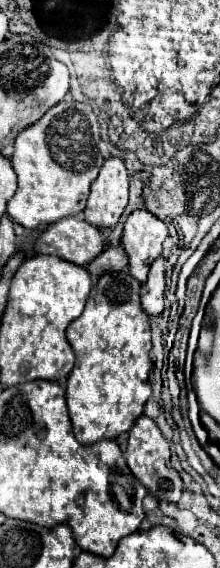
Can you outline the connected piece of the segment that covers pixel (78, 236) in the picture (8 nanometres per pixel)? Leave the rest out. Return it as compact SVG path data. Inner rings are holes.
M66 217L44 229L34 243L36 253L52 253L74 265L88 265L104 251L102 231L96 231L80 217Z

